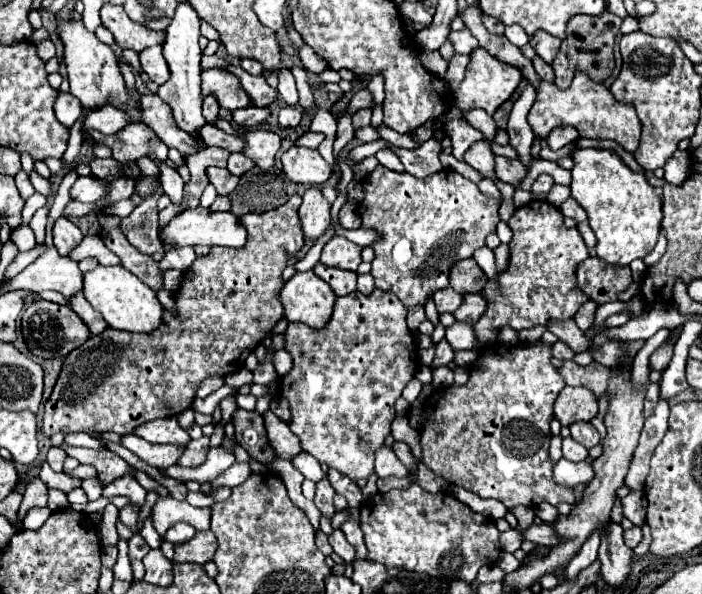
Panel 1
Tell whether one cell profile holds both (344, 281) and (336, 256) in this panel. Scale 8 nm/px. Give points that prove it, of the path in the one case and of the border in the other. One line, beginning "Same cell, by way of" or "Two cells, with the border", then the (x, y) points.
Two cells, with the border (320, 263), (329, 267), (357, 272)

